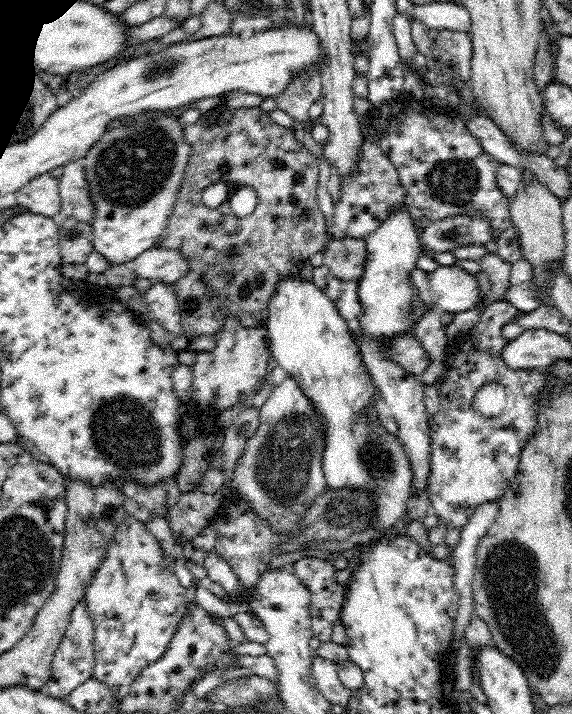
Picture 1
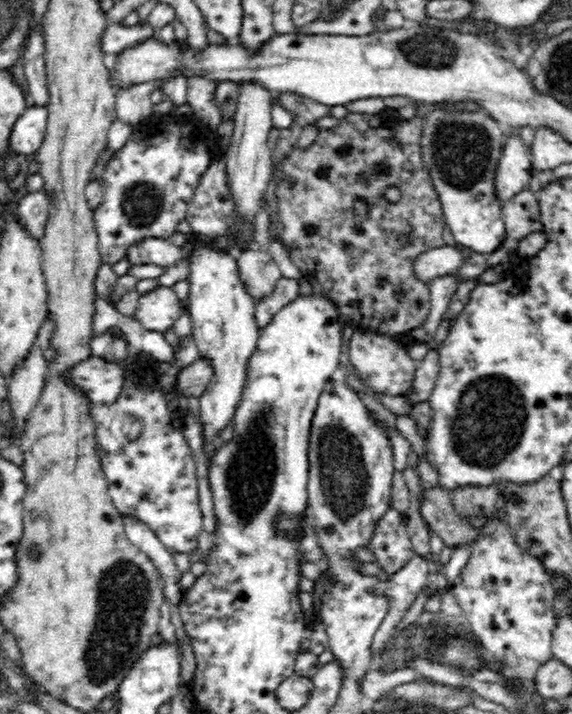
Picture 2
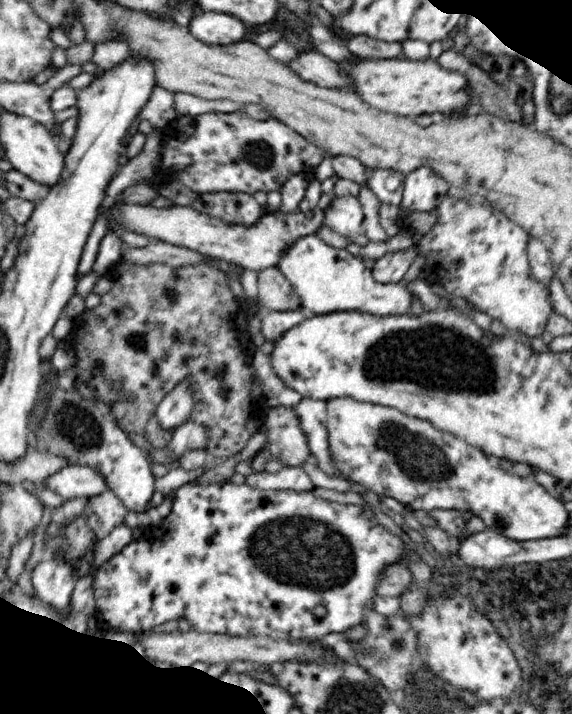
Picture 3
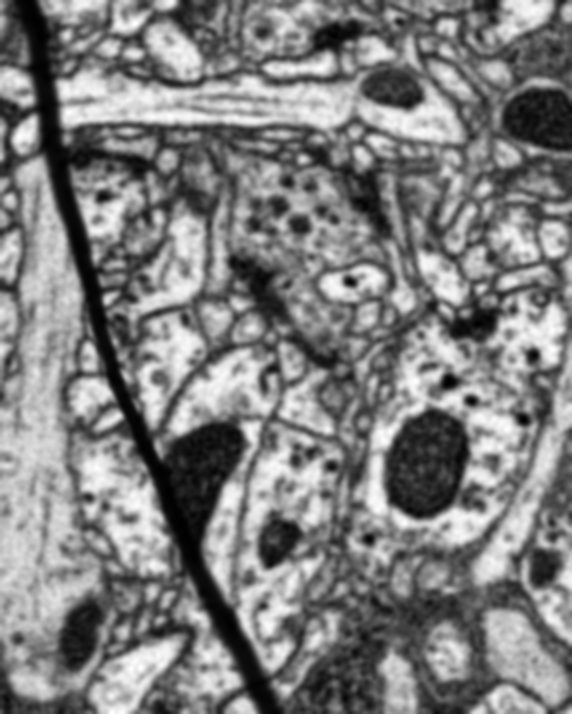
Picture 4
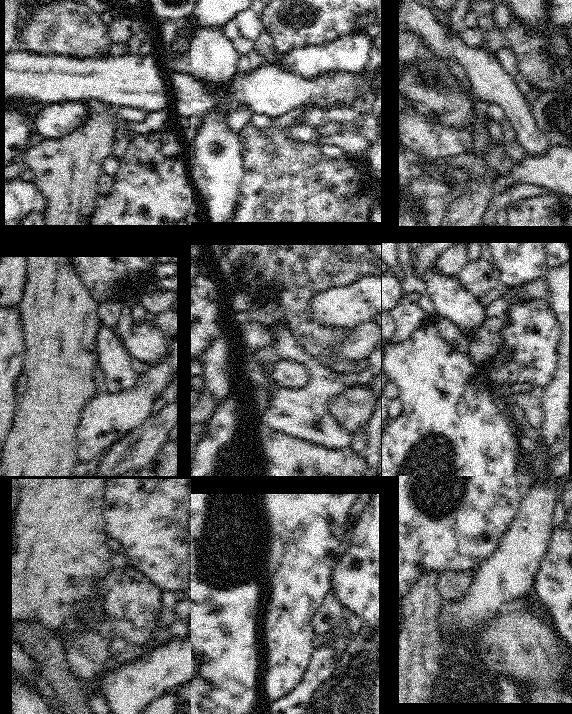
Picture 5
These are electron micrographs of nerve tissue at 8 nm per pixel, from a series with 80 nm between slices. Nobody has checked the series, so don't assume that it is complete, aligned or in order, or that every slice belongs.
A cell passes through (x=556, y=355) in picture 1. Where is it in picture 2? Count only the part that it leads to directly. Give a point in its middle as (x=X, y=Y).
(x=102, y=380)

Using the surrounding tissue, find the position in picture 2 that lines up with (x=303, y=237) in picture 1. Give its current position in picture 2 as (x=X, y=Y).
(x=300, y=246)

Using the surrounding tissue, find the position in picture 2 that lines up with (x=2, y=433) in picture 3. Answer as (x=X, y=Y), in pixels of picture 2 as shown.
(x=496, y=92)

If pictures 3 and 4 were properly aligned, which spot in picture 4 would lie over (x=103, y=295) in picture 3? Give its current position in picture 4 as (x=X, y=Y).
(x=285, y=161)

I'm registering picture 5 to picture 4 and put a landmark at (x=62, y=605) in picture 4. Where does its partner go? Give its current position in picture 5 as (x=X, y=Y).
(x=71, y=602)

